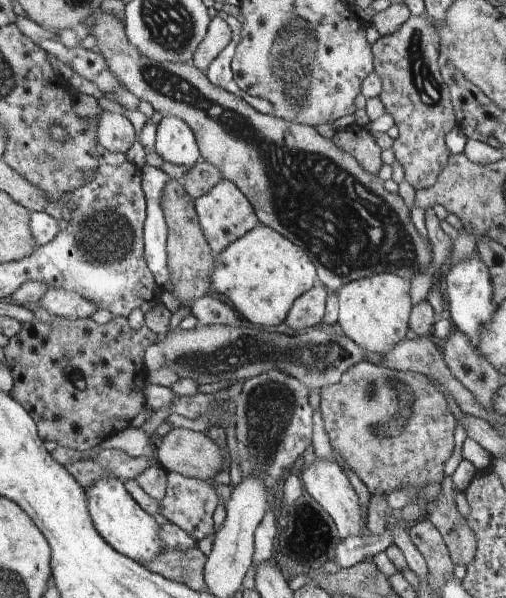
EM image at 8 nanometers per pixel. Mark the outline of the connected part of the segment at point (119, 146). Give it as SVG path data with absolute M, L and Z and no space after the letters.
M104 111L99 121L98 139L105 150L125 154L138 137L127 117L121 113Z

